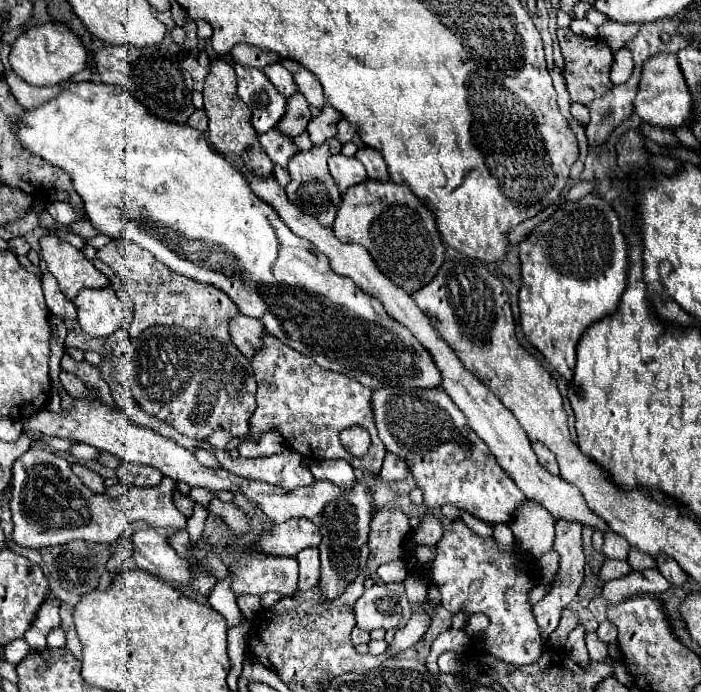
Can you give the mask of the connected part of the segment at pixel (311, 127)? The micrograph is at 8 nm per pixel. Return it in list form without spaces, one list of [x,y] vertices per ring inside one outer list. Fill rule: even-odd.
[[[324,106],[320,110],[320,114],[316,118],[310,120],[308,124],[308,132],[310,132],[310,138],[314,142],[314,146],[320,146],[322,142],[326,142],[328,138],[334,138],[336,136],[336,124],[342,120],[342,114],[332,108],[332,106]]]

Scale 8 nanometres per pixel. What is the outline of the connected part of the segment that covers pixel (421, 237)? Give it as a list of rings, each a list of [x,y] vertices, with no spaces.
[[[364,180],[356,186],[350,186],[342,194],[342,204],[338,208],[332,230],[340,242],[354,242],[364,246],[380,272],[408,294],[414,294],[426,286],[444,262],[444,246],[434,214],[406,184],[394,184],[392,180]]]

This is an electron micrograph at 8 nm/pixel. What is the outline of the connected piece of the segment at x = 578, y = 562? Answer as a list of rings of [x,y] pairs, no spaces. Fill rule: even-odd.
[[[556,520],[556,540],[554,540],[554,548],[558,550],[560,554],[560,570],[556,574],[556,584],[554,588],[546,594],[544,600],[540,600],[536,606],[534,606],[534,616],[538,620],[538,626],[540,626],[540,632],[542,632],[542,638],[548,640],[550,632],[556,630],[558,626],[558,620],[562,616],[562,610],[574,600],[574,596],[578,594],[578,588],[584,580],[584,552],[582,552],[582,538],[580,538],[580,522],[564,522],[564,520]]]

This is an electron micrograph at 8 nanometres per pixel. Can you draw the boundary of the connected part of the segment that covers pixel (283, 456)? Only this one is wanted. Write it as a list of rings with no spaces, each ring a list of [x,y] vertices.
[[[286,448],[280,454],[272,454],[266,458],[256,458],[256,460],[246,460],[246,458],[236,458],[232,460],[228,452],[218,450],[214,454],[220,462],[220,466],[236,476],[250,476],[252,480],[262,480],[268,484],[276,484],[286,490],[294,490],[300,484],[312,484],[314,476],[310,470],[300,462],[302,454],[298,454],[292,448]]]

